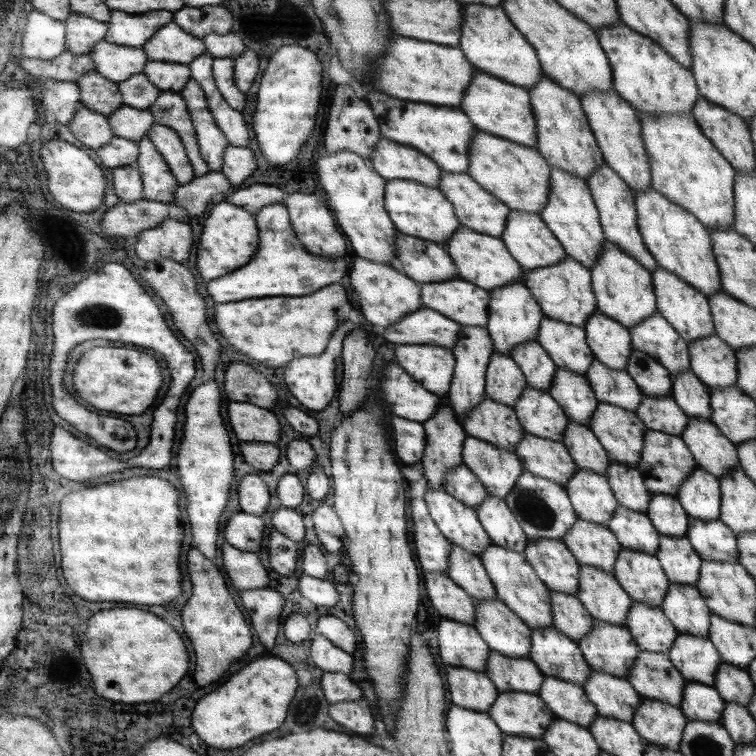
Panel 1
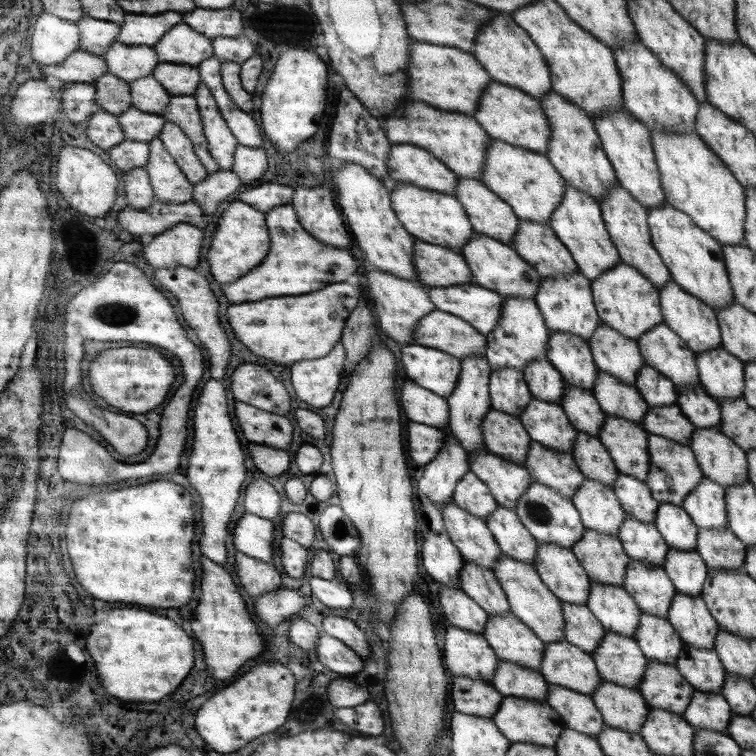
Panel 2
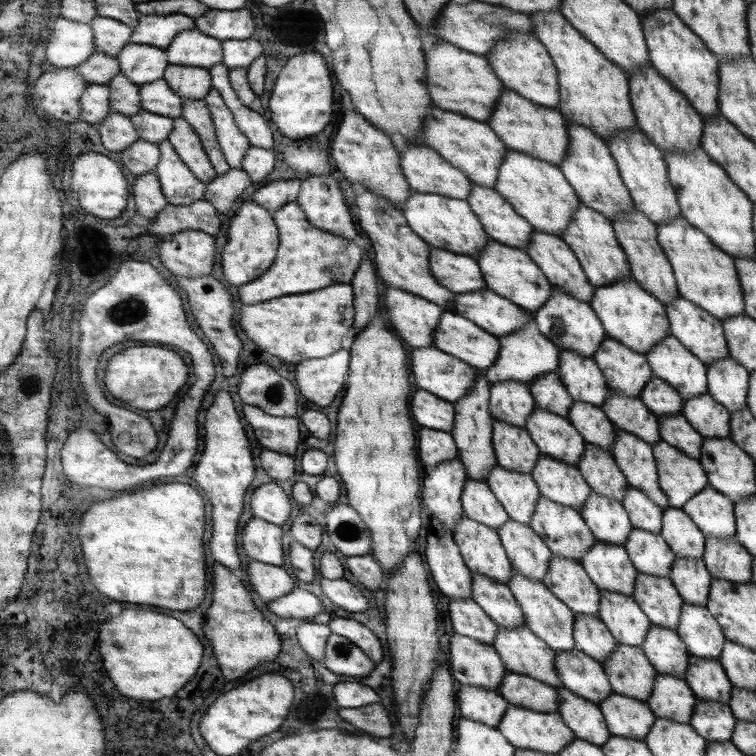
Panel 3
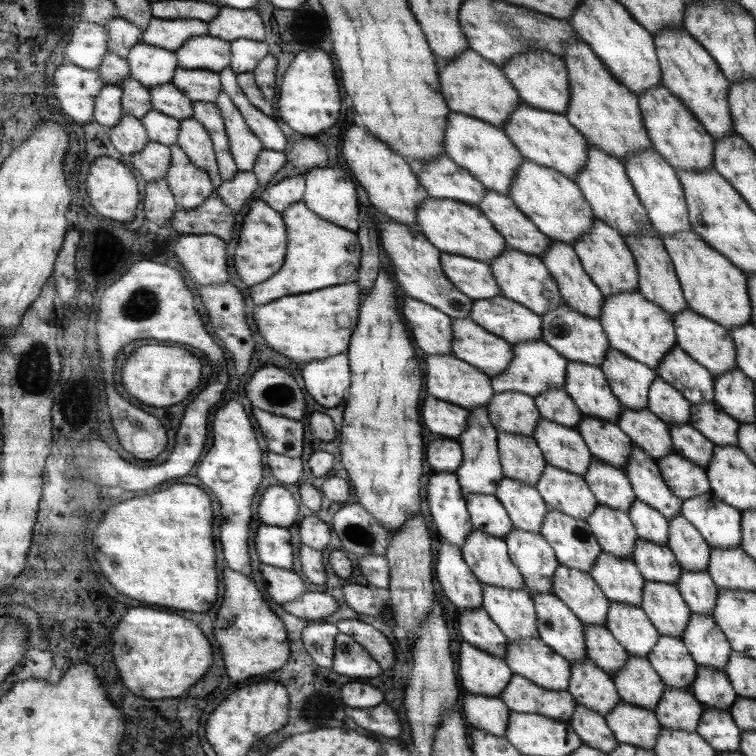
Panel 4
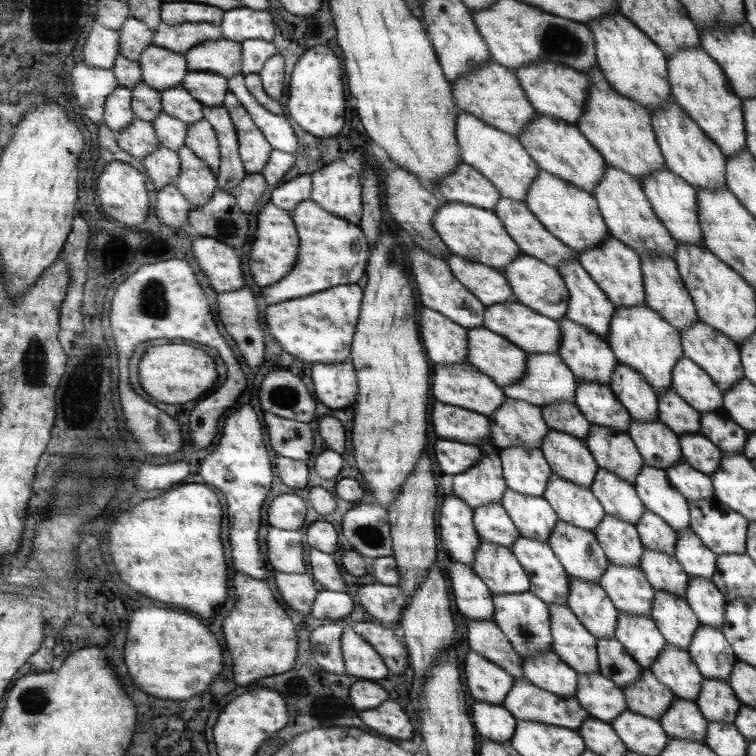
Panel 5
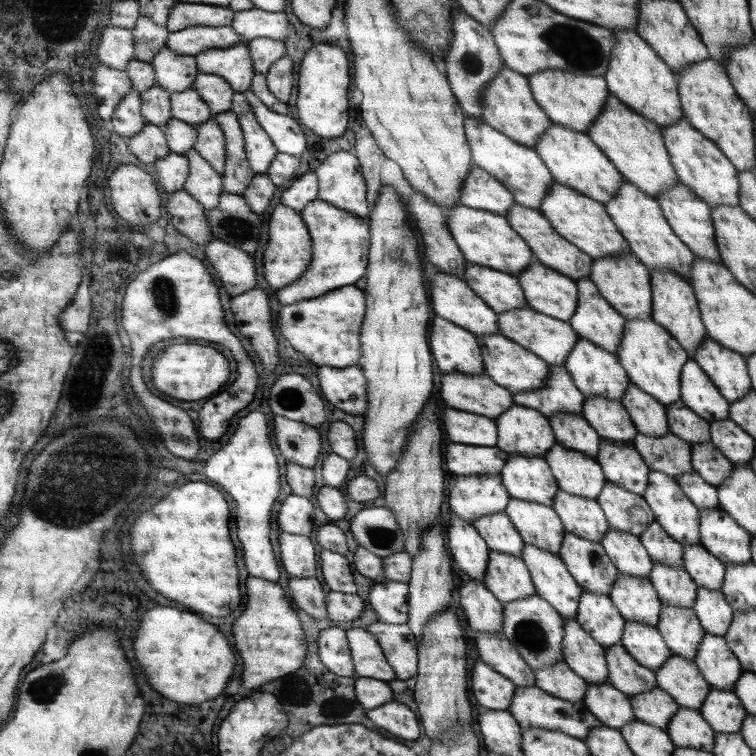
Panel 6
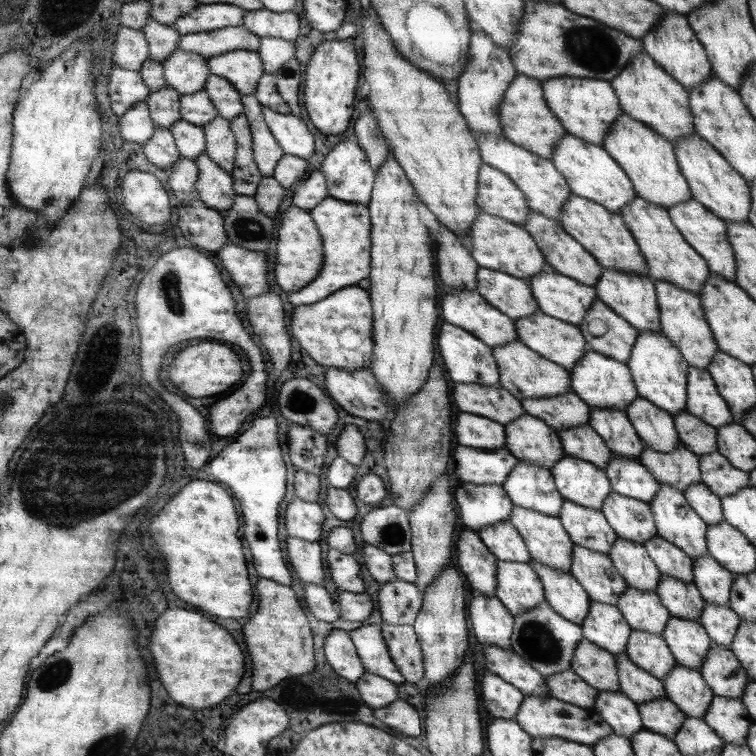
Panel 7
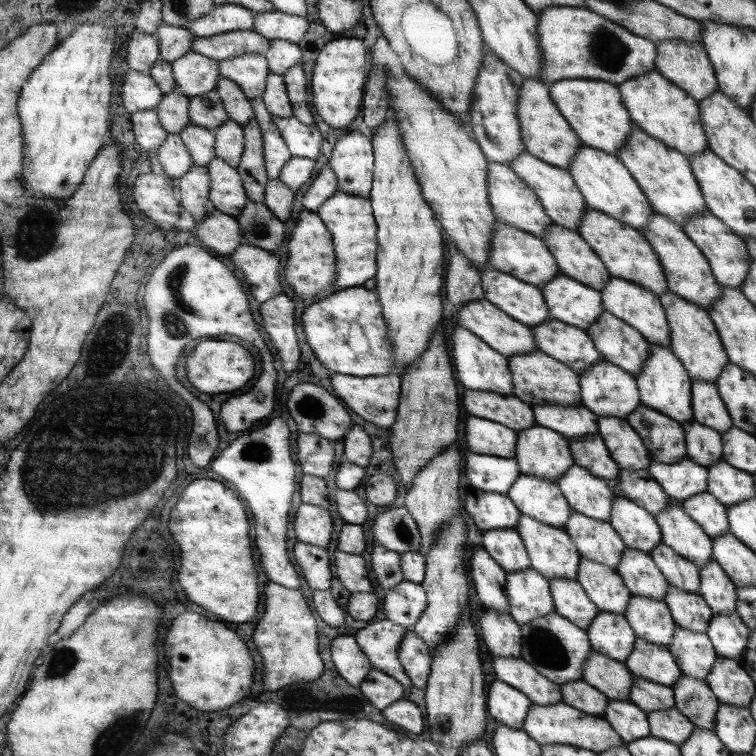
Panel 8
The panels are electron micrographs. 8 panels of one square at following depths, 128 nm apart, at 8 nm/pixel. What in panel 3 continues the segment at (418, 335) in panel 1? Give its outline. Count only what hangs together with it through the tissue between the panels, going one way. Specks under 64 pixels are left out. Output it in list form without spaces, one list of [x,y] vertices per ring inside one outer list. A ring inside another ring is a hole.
[[[444,311],[433,336],[433,347],[447,352],[476,370],[488,370],[500,354],[498,338],[470,319]]]

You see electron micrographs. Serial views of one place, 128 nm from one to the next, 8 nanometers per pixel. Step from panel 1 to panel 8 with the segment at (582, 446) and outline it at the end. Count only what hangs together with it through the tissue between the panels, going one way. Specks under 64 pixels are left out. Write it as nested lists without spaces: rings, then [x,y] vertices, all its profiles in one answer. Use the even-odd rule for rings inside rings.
[[[615,497],[610,523],[627,544],[627,548],[649,553],[663,542],[662,527],[655,515],[639,503],[632,502],[632,499]]]

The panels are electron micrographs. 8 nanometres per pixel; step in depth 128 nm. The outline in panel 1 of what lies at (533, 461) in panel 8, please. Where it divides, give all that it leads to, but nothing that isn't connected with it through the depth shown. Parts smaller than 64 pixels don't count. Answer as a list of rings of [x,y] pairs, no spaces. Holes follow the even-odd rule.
[[[494,352],[487,368],[487,397],[515,408],[528,386],[522,371],[515,359]]]

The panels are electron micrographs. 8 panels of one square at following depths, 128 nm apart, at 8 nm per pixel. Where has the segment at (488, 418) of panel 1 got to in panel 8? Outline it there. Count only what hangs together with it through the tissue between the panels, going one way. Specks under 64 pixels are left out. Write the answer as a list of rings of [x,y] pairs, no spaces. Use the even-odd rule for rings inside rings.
[[[523,472],[507,494],[524,515],[555,527],[566,528],[572,508],[558,482]]]

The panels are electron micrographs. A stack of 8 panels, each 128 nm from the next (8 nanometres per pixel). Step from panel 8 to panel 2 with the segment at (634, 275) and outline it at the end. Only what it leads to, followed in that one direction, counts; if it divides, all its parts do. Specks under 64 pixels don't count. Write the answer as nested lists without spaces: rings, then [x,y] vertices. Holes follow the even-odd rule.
[[[494,139],[488,147],[488,158],[484,161],[481,181],[504,199],[504,202],[509,203],[520,219],[548,226],[556,209],[560,208],[560,201],[564,200],[567,188],[566,180],[547,155]]]

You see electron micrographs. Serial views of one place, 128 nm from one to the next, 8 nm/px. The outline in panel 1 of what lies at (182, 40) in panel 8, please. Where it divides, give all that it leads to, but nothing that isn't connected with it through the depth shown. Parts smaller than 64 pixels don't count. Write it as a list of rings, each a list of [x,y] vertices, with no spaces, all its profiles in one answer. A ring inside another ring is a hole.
[[[70,14],[65,20],[67,27],[67,51],[72,54],[88,55],[96,44],[108,34],[108,24],[87,15]]]

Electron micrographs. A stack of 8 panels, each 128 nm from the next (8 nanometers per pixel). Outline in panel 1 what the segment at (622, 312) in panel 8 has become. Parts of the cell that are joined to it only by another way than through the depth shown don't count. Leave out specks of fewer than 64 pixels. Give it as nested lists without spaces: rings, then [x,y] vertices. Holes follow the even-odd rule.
[[[551,167],[551,170],[552,190],[548,193],[548,205],[542,209],[540,215],[555,237],[563,244],[567,256],[580,261],[592,270],[596,257],[607,240],[603,224],[599,220],[599,208],[585,179],[580,179],[558,167]]]

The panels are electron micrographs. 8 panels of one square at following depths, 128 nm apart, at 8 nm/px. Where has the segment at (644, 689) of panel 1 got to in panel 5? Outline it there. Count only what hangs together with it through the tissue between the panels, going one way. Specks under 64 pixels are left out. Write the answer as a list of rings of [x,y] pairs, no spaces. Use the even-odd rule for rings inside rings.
[[[675,697],[668,712],[659,720],[670,739],[686,739],[704,743],[708,734],[708,721],[698,704]]]

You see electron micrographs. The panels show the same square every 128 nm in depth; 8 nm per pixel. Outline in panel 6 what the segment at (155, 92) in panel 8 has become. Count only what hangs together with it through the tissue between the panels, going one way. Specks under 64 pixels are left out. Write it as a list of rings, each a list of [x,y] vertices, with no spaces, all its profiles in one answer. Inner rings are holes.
[[[102,64],[94,69],[92,94],[100,100],[96,112],[107,123],[110,122],[112,113],[116,112],[122,98],[128,96],[132,90],[132,80],[128,78],[127,71]]]

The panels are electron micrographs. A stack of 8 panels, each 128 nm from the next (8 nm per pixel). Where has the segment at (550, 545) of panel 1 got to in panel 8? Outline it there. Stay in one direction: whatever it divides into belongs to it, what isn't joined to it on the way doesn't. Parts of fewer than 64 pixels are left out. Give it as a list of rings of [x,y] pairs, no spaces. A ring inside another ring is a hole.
[[[599,611],[587,634],[594,651],[622,663],[626,663],[631,656],[637,639],[625,615],[610,611]]]

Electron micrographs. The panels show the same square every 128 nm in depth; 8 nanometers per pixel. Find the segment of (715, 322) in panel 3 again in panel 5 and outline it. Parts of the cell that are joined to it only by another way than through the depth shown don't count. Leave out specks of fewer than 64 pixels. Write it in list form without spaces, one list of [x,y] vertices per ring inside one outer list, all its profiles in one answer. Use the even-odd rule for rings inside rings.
[[[701,321],[686,328],[681,334],[683,356],[692,359],[693,362],[703,367],[724,394],[744,378],[742,356],[739,346],[735,340],[730,339],[727,334],[715,330],[712,326]]]

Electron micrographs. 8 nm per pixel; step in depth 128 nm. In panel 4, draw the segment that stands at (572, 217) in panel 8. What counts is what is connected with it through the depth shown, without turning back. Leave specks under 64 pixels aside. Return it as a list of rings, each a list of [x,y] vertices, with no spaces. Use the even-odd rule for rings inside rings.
[[[448,113],[444,148],[448,158],[454,159],[461,167],[470,171],[487,187],[488,191],[496,191],[498,194],[508,196],[512,190],[514,173],[516,169],[520,169],[520,163],[525,160],[519,148],[502,129],[462,113]]]

